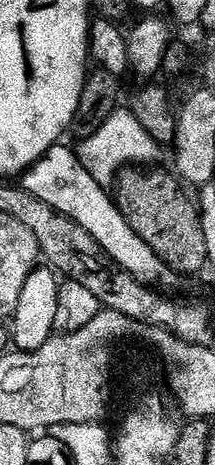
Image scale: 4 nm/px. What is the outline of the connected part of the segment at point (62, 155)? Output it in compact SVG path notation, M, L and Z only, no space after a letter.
M65 143L53 145L41 161L21 174L20 180L22 189L88 231L107 255L128 275L134 276L141 284L149 287L161 287L166 291L173 287L176 280L174 270L163 263L160 255L156 255L156 251L152 251L152 247L148 247L148 243L144 243L144 239L136 235L136 231L132 231L128 219L124 219L118 209L115 198L106 194L109 193L107 186L96 183L96 179L92 179L92 175L84 171L84 163L80 163L73 148L69 149Z

